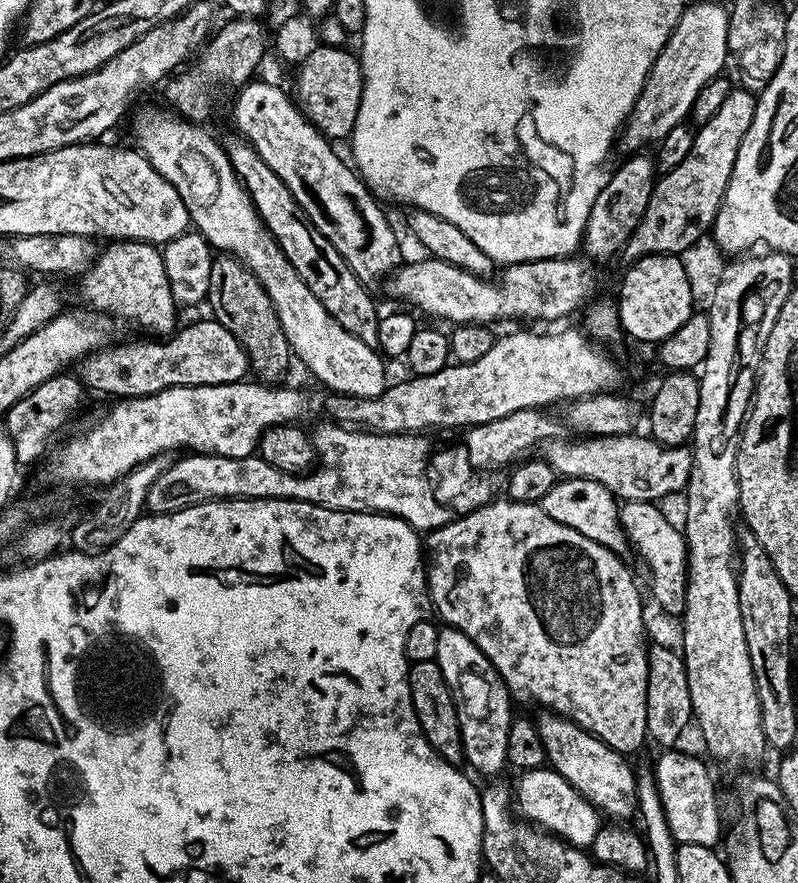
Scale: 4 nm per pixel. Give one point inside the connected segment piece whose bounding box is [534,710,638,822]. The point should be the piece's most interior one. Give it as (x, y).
(594, 769)

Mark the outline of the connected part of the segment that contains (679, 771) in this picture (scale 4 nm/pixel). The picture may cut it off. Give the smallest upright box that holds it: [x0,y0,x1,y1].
[654,751,720,849]

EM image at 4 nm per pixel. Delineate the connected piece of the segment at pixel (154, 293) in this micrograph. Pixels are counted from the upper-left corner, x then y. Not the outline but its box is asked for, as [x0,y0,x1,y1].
[79,240,178,338]

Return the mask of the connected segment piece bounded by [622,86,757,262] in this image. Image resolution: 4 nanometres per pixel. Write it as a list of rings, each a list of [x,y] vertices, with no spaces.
[[[736,86],[722,101],[722,106],[704,124],[695,129],[694,146],[690,146],[690,154],[686,154],[683,162],[678,162],[674,170],[663,173],[655,181],[650,194],[649,205],[641,216],[637,228],[625,245],[622,256],[625,261],[635,262],[641,256],[674,256],[681,254],[688,247],[705,235],[716,220],[716,212],[720,208],[722,198],[726,194],[726,186],[730,182],[730,174],[734,170],[734,158],[738,158],[738,146],[742,146],[742,138],[746,138],[746,130],[750,130],[750,122],[754,122],[757,97],[747,89]]]

